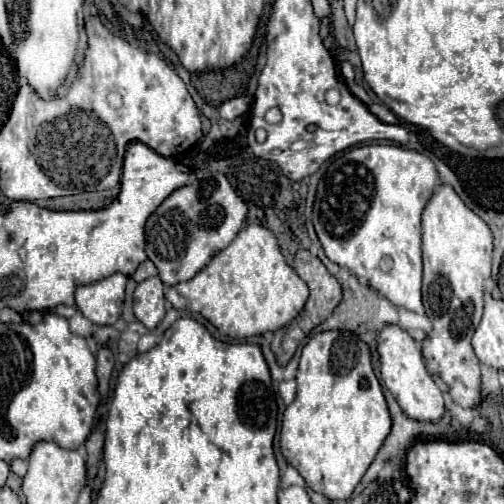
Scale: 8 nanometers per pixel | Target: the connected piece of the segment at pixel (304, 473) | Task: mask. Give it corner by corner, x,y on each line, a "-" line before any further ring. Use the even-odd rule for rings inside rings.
320,332
302,348
296,398
286,408
280,430
280,450
298,470
306,486
328,500
348,500
384,438
392,418
382,386
372,370
368,346
350,332

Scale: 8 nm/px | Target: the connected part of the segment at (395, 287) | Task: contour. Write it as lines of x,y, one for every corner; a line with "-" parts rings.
372,144
372,146
358,146
358,148
348,148
340,154
334,156
334,160
328,164
326,168
326,174
322,176
320,184
318,184
318,192
316,192
316,202
314,202
314,210
312,210
312,222
314,222
314,230
318,234
318,240
324,248
324,254
330,262
336,262
338,266
342,268
348,268
350,272
354,272
356,276
360,278
366,278
368,284
378,292
382,294
384,298
388,298
394,306
398,308
406,308
406,310
412,310
416,314
424,314
424,308
422,308
422,296
420,296
420,286
422,286
422,250
420,250
420,216
422,216
422,210
426,208
430,196
434,194
434,188
436,188
436,182
438,182
438,172
436,172
436,166
434,162
424,156
424,154
418,154
414,150
406,150
402,146
396,146
396,144

